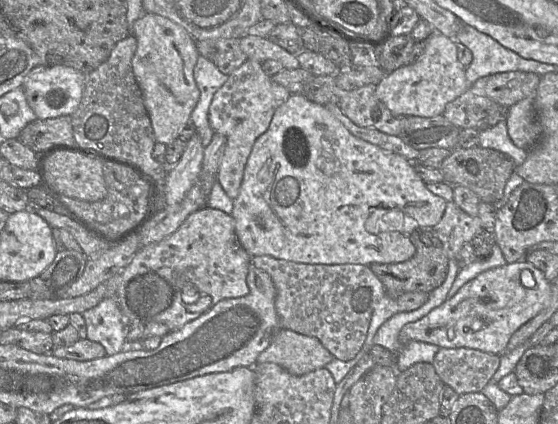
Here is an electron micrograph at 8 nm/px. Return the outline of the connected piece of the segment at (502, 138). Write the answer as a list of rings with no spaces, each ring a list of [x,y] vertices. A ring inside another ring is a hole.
[[[506,121],[479,131],[479,146],[500,151],[512,158],[516,167],[521,165],[528,156],[528,152],[517,147],[508,134]]]

